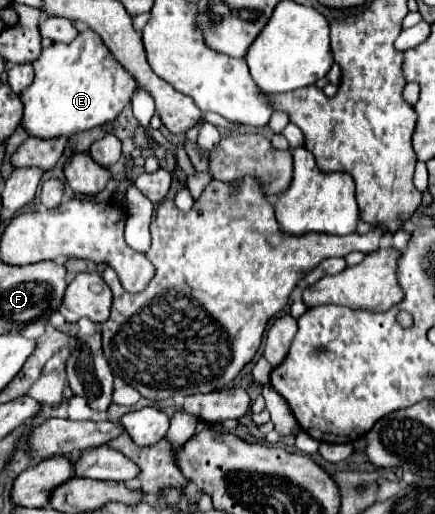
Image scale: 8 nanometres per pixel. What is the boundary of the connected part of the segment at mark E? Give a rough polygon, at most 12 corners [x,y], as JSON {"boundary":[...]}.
{"boundary":[[94,30],[54,42],[20,96],[38,138],[112,122],[136,80]]}

